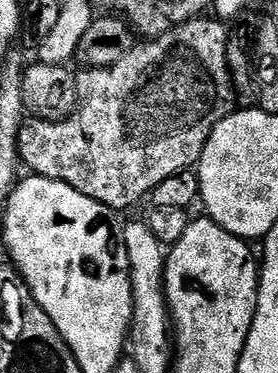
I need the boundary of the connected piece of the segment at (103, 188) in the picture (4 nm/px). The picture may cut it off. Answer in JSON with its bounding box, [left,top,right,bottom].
[20,18,237,210]

